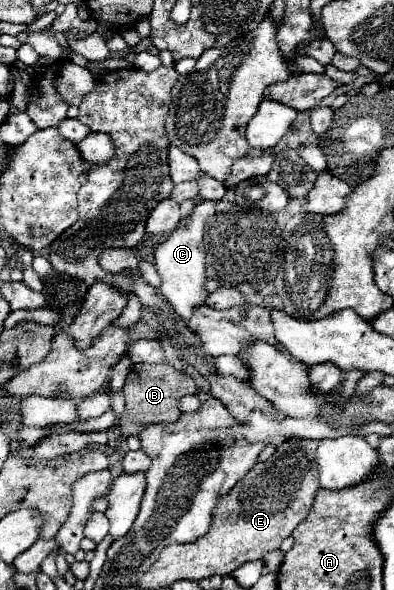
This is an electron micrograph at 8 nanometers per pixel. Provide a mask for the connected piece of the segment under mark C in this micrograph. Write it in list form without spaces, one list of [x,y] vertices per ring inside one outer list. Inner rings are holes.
[[[203,201],[203,203],[197,203],[195,209],[185,215],[179,225],[169,233],[169,237],[159,243],[155,247],[155,253],[153,253],[153,263],[155,263],[155,269],[161,277],[161,285],[159,285],[159,291],[161,295],[171,303],[171,307],[175,309],[175,313],[181,317],[181,319],[189,319],[191,317],[191,311],[197,307],[197,305],[203,305],[205,303],[205,297],[209,295],[205,289],[203,289],[203,283],[205,283],[205,247],[203,247],[203,227],[207,223],[207,219],[215,213],[215,205],[211,201]]]

